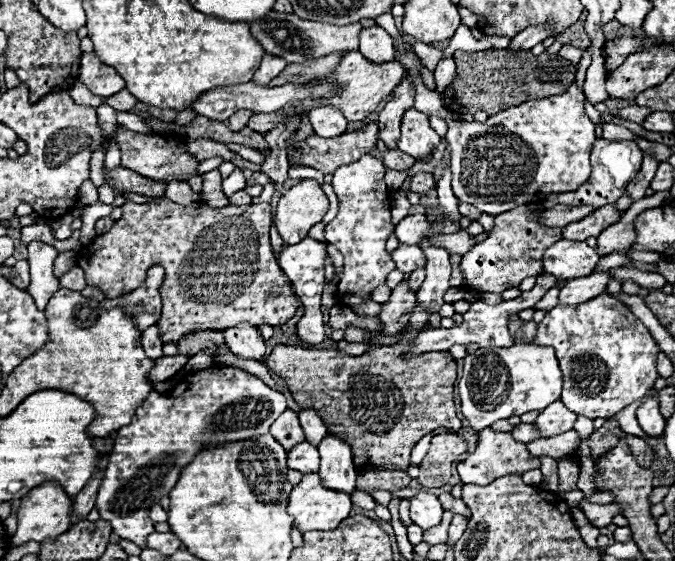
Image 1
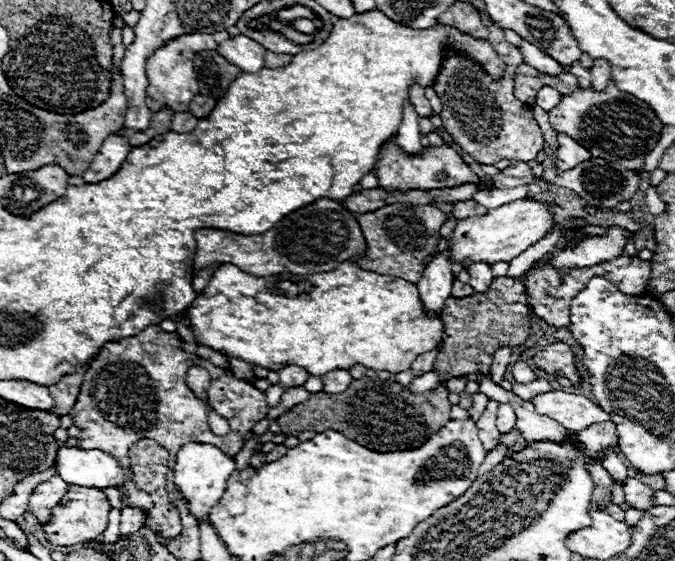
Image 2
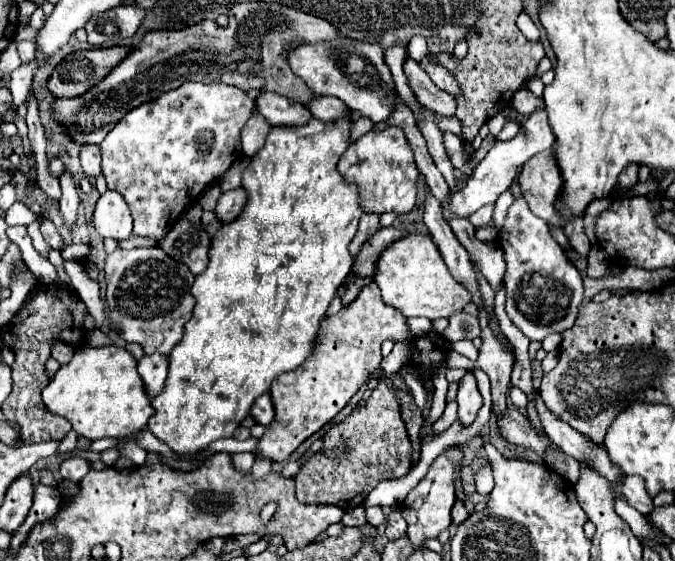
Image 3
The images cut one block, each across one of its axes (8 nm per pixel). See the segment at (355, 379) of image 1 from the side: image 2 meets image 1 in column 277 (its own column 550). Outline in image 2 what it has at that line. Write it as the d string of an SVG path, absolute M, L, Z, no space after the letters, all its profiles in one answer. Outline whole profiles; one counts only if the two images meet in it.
M558 342L558 344L550 344L546 348L540 348L534 354L534 362L536 362L538 368L542 368L548 374L564 376L572 384L580 384L582 382L582 378L580 378L580 374L576 370L576 364L574 364L574 352L564 342Z

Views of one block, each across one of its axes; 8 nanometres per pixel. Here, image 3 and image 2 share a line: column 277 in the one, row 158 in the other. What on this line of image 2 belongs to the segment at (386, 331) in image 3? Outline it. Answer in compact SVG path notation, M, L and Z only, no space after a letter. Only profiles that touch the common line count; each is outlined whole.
M392 138L388 144L384 144L384 152L380 152L380 160L374 168L380 188L386 190L408 190L408 188L454 188L460 184L480 184L482 178L472 172L472 168L458 156L458 152L450 146L440 148L426 148L418 156L406 156L400 146L396 144L396 138Z

